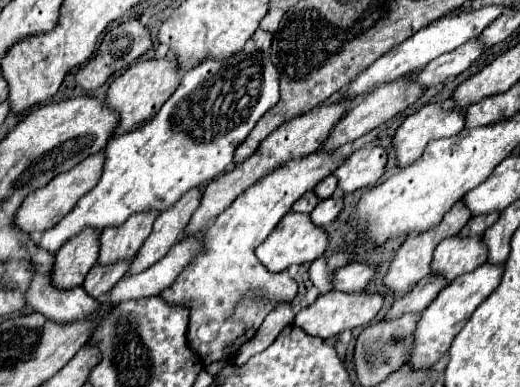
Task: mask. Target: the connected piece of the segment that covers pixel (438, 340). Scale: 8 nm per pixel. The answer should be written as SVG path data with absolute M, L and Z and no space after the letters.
M486 262L480 268L476 268L468 274L462 274L460 278L454 278L438 294L438 298L420 314L418 328L416 328L414 350L412 350L406 366L402 366L402 368L404 370L406 368L432 368L440 360L440 356L450 348L454 336L464 328L464 324L470 320L472 312L480 306L480 302L486 300L496 290L496 286L502 280L502 274L504 274L504 264L492 266L492 264Z

